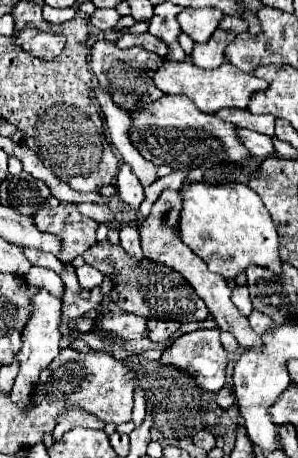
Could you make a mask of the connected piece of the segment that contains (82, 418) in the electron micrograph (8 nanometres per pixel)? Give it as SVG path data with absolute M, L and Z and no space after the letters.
M66 408L66 412L58 414L58 426L52 432L54 440L60 440L64 432L68 432L74 426L84 426L84 428L94 428L94 430L104 428L102 420L98 420L98 416L86 412L84 408Z

